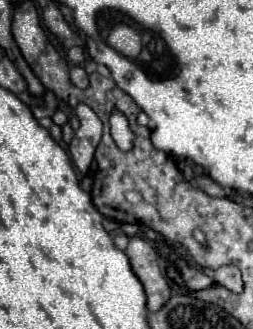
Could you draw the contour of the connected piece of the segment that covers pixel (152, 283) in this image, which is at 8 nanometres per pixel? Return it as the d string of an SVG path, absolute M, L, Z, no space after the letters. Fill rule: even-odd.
M136 235L130 239L126 255L130 257L130 265L138 279L142 281L144 291L148 295L148 311L162 309L168 303L172 289L168 285L164 271L160 269L154 245L144 237Z

